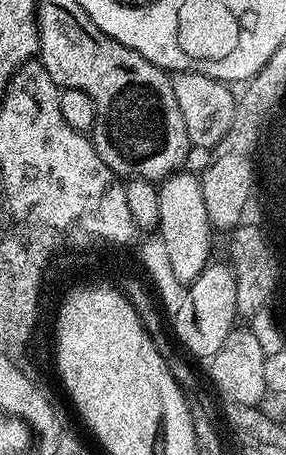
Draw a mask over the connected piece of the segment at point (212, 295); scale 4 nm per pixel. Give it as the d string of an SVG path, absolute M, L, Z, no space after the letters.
M211 262L203 269L198 279L192 281L185 290L185 299L182 306L173 314L175 338L186 347L187 354L192 353L196 357L211 359L222 347L223 340L235 328L236 313L236 283L231 266L225 262Z

